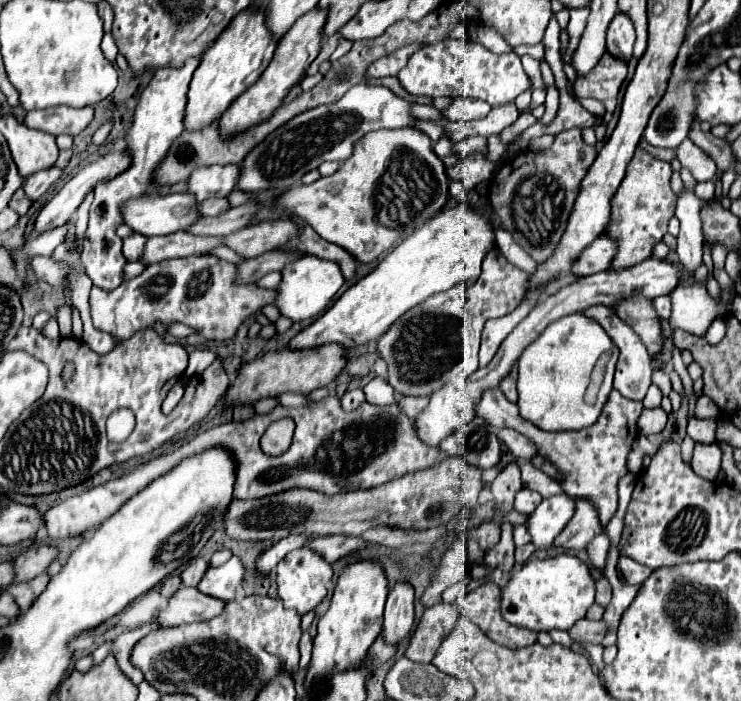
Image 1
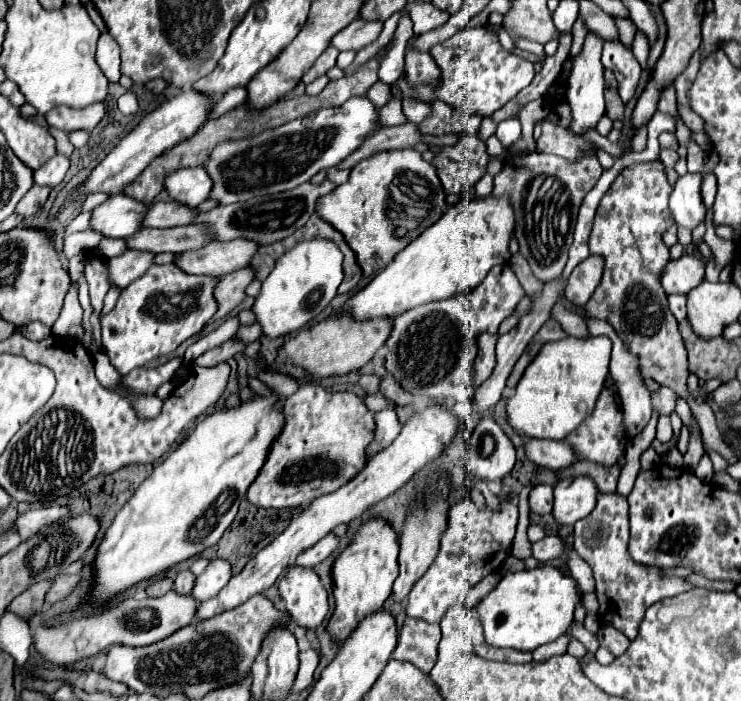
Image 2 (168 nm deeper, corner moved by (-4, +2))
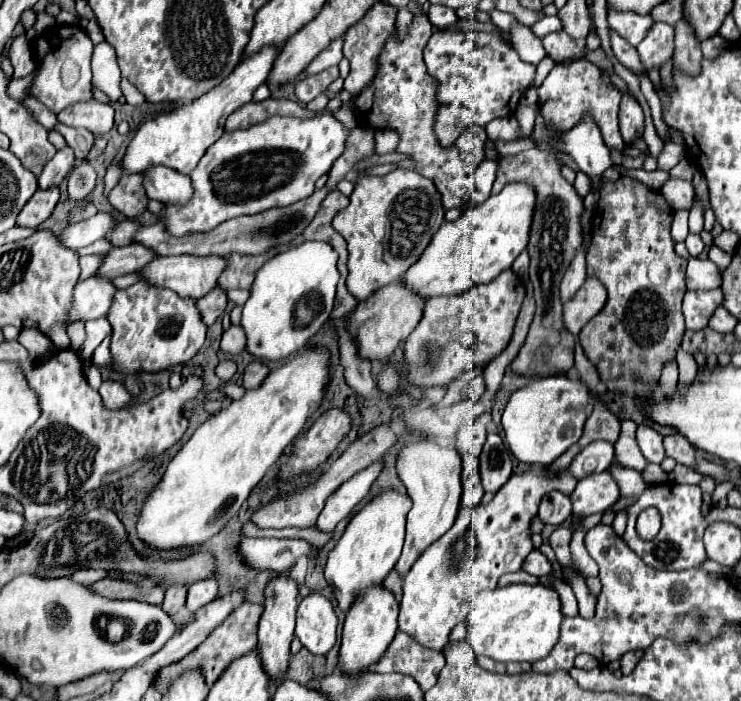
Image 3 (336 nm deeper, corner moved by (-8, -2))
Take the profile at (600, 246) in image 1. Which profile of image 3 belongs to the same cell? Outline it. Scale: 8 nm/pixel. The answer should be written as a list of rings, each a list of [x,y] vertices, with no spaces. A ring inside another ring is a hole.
[[[588,276],[586,282],[582,284],[582,288],[574,294],[574,298],[564,304],[564,324],[566,324],[566,328],[574,336],[578,336],[580,328],[590,318],[594,318],[596,312],[602,310],[604,304],[606,304],[604,284],[598,278]]]

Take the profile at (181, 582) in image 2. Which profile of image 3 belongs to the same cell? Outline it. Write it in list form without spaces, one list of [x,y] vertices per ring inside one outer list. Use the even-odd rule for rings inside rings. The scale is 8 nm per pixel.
[[[170,586],[166,590],[166,598],[164,598],[162,608],[174,616],[186,604],[186,592],[188,592],[186,586],[184,588],[182,586]]]

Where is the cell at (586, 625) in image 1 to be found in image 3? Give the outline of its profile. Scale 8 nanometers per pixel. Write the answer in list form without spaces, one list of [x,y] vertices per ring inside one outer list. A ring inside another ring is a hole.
[[[634,650],[634,652],[626,652],[624,656],[620,656],[620,670],[622,674],[628,674],[634,670],[636,662],[642,658],[642,650]]]

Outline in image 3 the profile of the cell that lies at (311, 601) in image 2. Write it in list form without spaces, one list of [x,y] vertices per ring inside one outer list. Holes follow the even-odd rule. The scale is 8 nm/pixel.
[[[312,592],[300,600],[296,610],[296,638],[312,654],[328,654],[336,642],[338,618],[328,598]]]

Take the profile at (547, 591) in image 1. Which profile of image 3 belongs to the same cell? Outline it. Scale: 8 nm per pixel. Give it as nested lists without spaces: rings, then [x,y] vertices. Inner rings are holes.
[[[510,584],[506,588],[482,592],[474,600],[466,620],[466,640],[476,654],[490,656],[498,662],[536,662],[546,658],[558,644],[564,614],[554,588],[544,584]]]

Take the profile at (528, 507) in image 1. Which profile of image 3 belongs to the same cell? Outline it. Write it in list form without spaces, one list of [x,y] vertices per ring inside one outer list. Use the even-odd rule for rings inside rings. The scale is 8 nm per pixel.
[[[558,490],[546,494],[540,502],[538,508],[538,518],[544,524],[552,524],[552,526],[560,526],[568,516],[570,516],[570,498]]]

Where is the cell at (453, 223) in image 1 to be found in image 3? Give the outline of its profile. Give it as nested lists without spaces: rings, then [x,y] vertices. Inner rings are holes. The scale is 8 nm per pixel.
[[[522,182],[506,184],[500,194],[466,208],[458,220],[444,220],[418,262],[402,276],[402,284],[428,300],[434,296],[456,296],[472,286],[492,282],[500,272],[510,270],[512,262],[526,248],[532,210],[534,190]]]

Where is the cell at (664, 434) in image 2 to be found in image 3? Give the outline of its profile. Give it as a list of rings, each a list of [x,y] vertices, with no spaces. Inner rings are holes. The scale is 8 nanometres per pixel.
[[[668,434],[664,436],[664,450],[666,450],[666,456],[672,456],[676,458],[680,464],[686,464],[686,466],[694,466],[694,448],[688,444],[688,440],[682,436],[682,434]]]

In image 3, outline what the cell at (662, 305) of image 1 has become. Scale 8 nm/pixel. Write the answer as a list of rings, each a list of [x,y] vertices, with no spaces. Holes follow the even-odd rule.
[[[722,288],[686,292],[682,300],[682,314],[686,318],[686,328],[688,330],[704,328],[708,324],[708,316],[712,316],[714,308],[722,304],[722,300],[724,300]]]

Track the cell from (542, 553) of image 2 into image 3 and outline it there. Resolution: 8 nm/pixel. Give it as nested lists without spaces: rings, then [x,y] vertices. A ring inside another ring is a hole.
[[[534,548],[534,550],[528,554],[528,558],[524,560],[522,570],[526,570],[528,574],[534,574],[534,576],[538,576],[538,578],[544,578],[544,576],[548,576],[548,574],[552,572],[552,562],[550,562],[540,550]]]

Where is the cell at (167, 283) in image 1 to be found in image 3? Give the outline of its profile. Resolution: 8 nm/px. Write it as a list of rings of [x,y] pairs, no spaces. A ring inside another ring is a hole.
[[[140,280],[126,290],[116,292],[116,300],[106,318],[112,327],[110,352],[116,372],[130,376],[138,372],[160,372],[166,366],[176,366],[188,362],[202,348],[206,338],[206,324],[202,324],[202,314],[198,312],[194,298],[182,298],[174,290],[162,286],[150,286],[146,280]]]

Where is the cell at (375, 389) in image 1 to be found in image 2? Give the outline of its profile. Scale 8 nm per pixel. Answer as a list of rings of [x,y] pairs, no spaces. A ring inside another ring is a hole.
[[[386,408],[382,412],[376,412],[376,434],[366,450],[366,460],[370,460],[370,456],[376,456],[382,448],[386,448],[386,444],[392,444],[394,436],[398,436],[400,428],[402,426],[398,422],[394,408]]]

